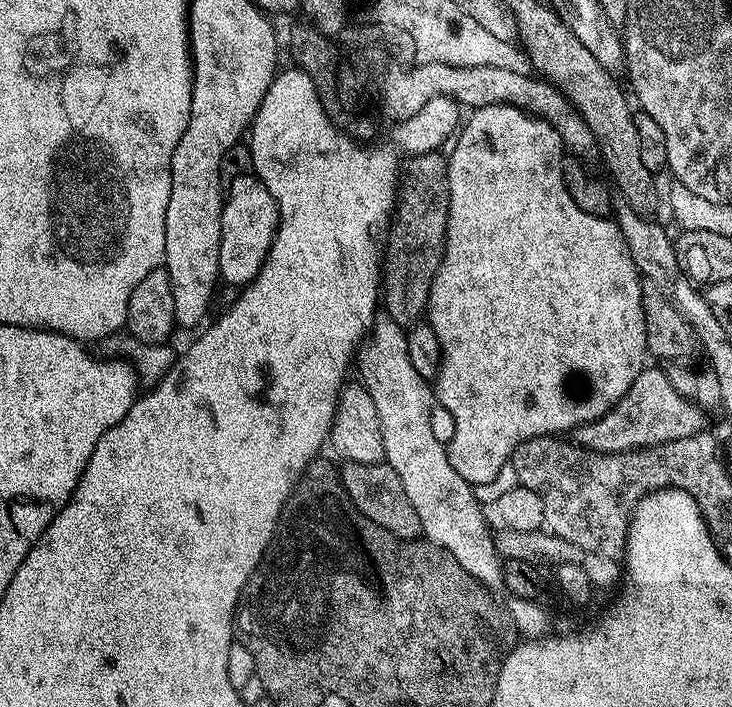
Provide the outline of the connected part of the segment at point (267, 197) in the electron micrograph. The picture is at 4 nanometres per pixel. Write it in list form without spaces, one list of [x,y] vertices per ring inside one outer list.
[[[259,175],[234,178],[227,185],[224,209],[220,219],[220,250],[218,266],[220,280],[228,284],[247,286],[257,279],[260,268],[268,258],[268,251],[280,226],[280,205],[274,194],[261,182]]]

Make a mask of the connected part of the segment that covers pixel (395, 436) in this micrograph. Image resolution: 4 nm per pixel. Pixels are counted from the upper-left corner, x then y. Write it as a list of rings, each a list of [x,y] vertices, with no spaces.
[[[387,314],[377,315],[372,321],[371,329],[363,341],[358,352],[358,368],[362,387],[368,391],[370,398],[374,398],[374,410],[378,410],[378,422],[382,426],[382,446],[384,447],[384,460],[392,467],[394,474],[402,482],[402,490],[406,490],[406,498],[410,506],[420,519],[423,535],[433,544],[446,550],[458,562],[466,574],[470,574],[476,581],[485,585],[499,585],[504,579],[502,557],[496,548],[496,536],[488,529],[488,520],[476,501],[473,485],[467,484],[450,466],[448,450],[443,439],[436,437],[436,428],[432,425],[432,404],[434,408],[434,388],[414,365],[410,363],[410,353],[406,350],[406,332],[398,326]]]

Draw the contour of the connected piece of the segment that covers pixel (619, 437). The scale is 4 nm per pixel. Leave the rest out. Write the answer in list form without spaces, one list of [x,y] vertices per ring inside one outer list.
[[[644,367],[638,378],[634,378],[634,386],[622,394],[622,398],[609,412],[575,429],[575,443],[589,452],[632,452],[636,448],[653,448],[656,444],[674,442],[678,438],[705,431],[705,409],[689,397],[682,396],[673,377],[667,376],[660,368],[663,367]]]

